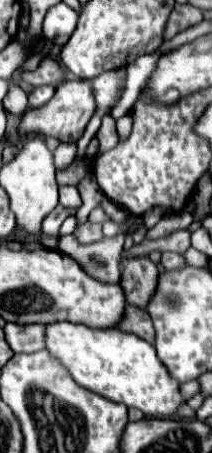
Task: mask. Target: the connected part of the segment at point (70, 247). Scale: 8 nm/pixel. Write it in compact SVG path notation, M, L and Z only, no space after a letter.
M73 235L59 237L57 249L73 257L91 277L103 283L119 283L119 259L123 251L125 235L115 235L111 239L101 239L99 243L79 245Z

